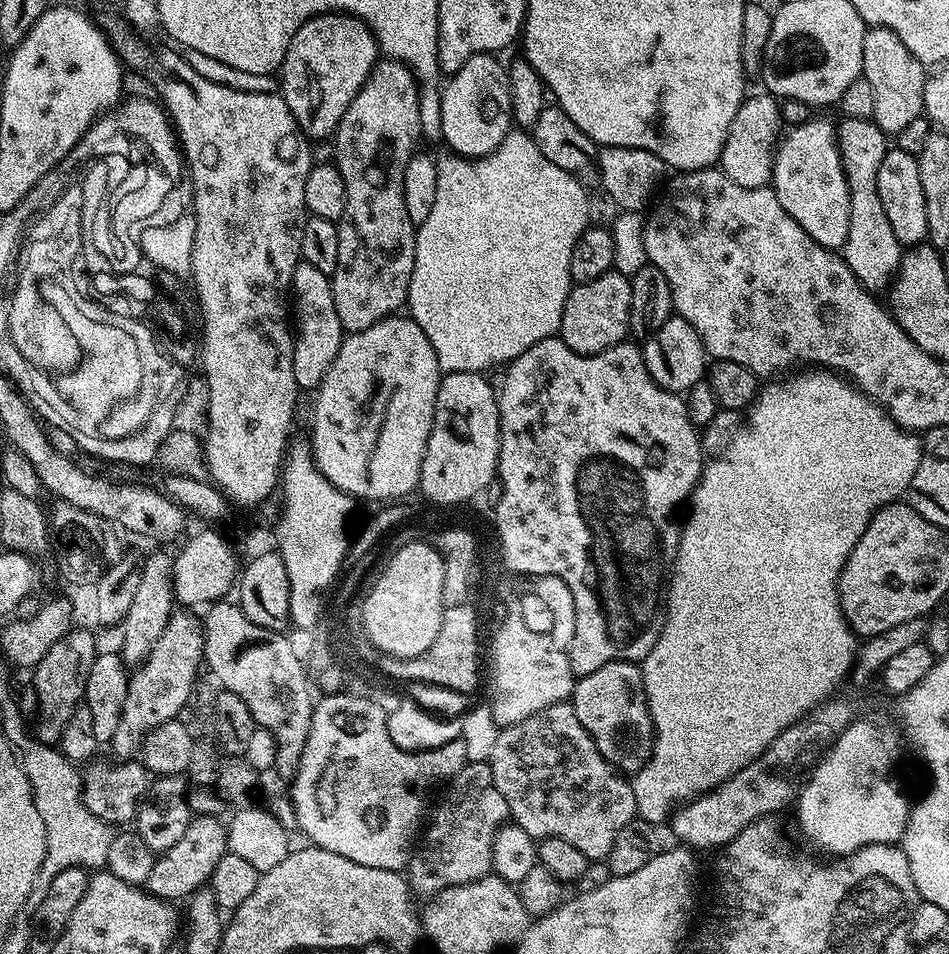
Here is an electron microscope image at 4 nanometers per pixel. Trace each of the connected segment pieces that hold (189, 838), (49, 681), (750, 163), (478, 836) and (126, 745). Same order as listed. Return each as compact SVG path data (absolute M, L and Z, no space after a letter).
M198 816L186 827L186 832L174 846L155 857L155 864L143 887L159 900L184 902L193 892L205 887L214 874L214 866L228 851L226 828L217 817Z
M77 627L51 646L45 657L34 667L34 685L38 698L34 735L41 744L59 745L66 724L70 722L76 708L84 704L86 678L90 678L90 666L94 666L97 654L95 638L86 629Z
M771 94L764 96L745 95L738 106L738 114L734 114L734 122L730 122L730 130L726 134L724 149L718 161L719 167L738 186L747 188L765 187L772 179L772 164L776 161L776 146L782 139L780 128L781 101Z
M469 760L462 770L458 770L458 774L447 781L445 788L448 789L432 821L431 816L427 821L422 839L406 867L408 887L417 897L431 898L448 888L469 884L489 875L492 872L491 852L496 831L510 820L506 798L502 798L498 786L494 786L491 763Z
M173 611L166 630L162 630L162 638L154 644L154 650L150 650L147 660L131 673L126 706L122 706L122 722L118 722L118 731L110 741L113 757L135 757L150 732L177 719L187 706L196 688L196 675L200 668L202 672L204 664L204 626L201 617L192 612L195 611Z

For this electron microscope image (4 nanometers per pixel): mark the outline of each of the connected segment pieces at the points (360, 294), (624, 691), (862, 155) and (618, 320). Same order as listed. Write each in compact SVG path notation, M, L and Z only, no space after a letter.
M381 59L372 67L371 74L366 78L366 82L354 94L354 102L346 106L346 114L336 124L334 133L334 163L336 168L342 174L342 182L346 182L346 210L342 210L342 218L338 221L336 229L338 230L338 266L334 266L330 277L334 309L337 311L338 318L341 319L341 326L345 333L351 334L361 332L370 326L374 326L379 320L385 320L387 316L399 313L405 307L408 299L408 287L410 278L414 270L414 254L416 253L416 229L417 225L410 222L410 214L406 214L406 198L402 194L402 178L406 174L406 162L417 151L416 139L421 139L420 131L420 86L412 69L400 63L399 60Z
M619 660L598 666L594 674L577 679L570 702L574 706L574 714L578 714L578 722L586 726L590 738L594 738L594 746L598 746L602 758L606 758L613 768L624 774L635 774L646 766L652 757L654 729L639 663Z
M852 116L849 120L839 121L836 143L840 145L840 161L850 190L850 234L846 234L842 255L854 278L860 280L860 285L868 292L880 294L880 291L883 293L891 285L900 271L902 255L900 240L894 238L894 230L882 207L882 198L878 198L878 166L882 166L882 158L888 152L890 140L875 120L859 120Z
M613 270L586 282L569 287L562 301L562 322L558 333L561 340L583 356L593 356L610 346L621 343L630 329L630 286L631 279L619 270Z

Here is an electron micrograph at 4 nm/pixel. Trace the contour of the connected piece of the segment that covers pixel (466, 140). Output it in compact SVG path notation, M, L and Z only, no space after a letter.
M492 54L470 58L462 70L447 77L448 85L443 85L440 94L440 134L443 143L448 143L452 147L449 149L457 156L475 158L490 154L513 127L508 69L503 63L500 65L496 58Z

